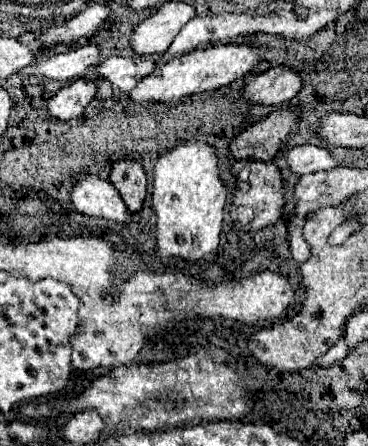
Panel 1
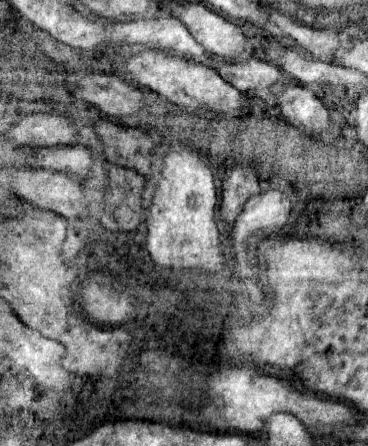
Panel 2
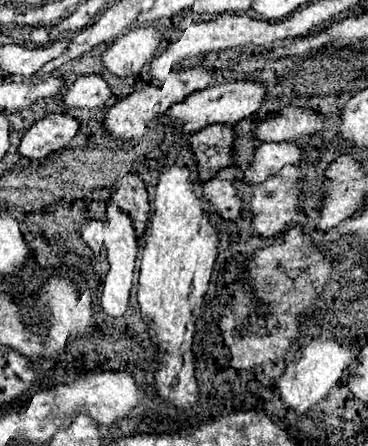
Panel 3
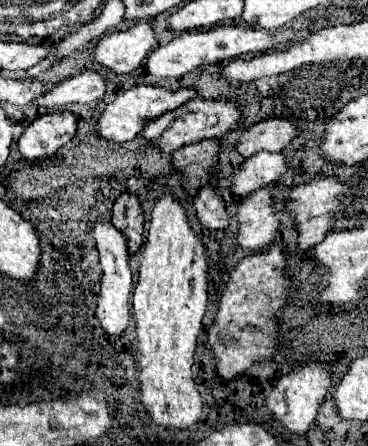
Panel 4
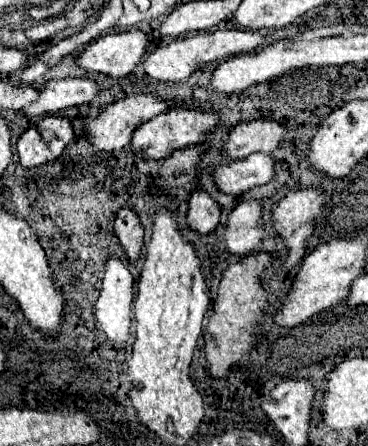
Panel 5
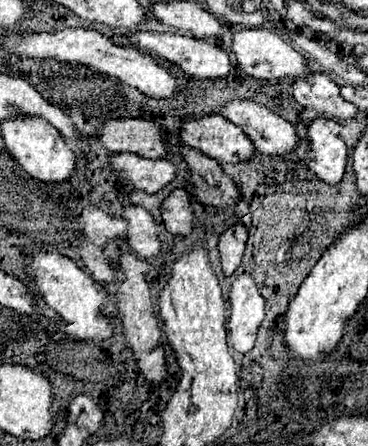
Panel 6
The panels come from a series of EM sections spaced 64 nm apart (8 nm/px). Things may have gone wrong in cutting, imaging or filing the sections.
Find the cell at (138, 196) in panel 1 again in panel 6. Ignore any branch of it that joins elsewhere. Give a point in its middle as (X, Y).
(231, 242)

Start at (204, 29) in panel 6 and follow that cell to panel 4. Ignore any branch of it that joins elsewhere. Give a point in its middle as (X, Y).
(209, 11)

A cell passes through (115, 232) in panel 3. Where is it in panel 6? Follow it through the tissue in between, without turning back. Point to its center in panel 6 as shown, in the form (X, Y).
(246, 308)

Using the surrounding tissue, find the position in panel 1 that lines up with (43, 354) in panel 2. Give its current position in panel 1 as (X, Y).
(324, 354)

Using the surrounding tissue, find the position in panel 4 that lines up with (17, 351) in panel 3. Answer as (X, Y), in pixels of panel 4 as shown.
(20, 342)

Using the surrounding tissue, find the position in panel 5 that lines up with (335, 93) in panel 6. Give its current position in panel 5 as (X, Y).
(37, 97)

